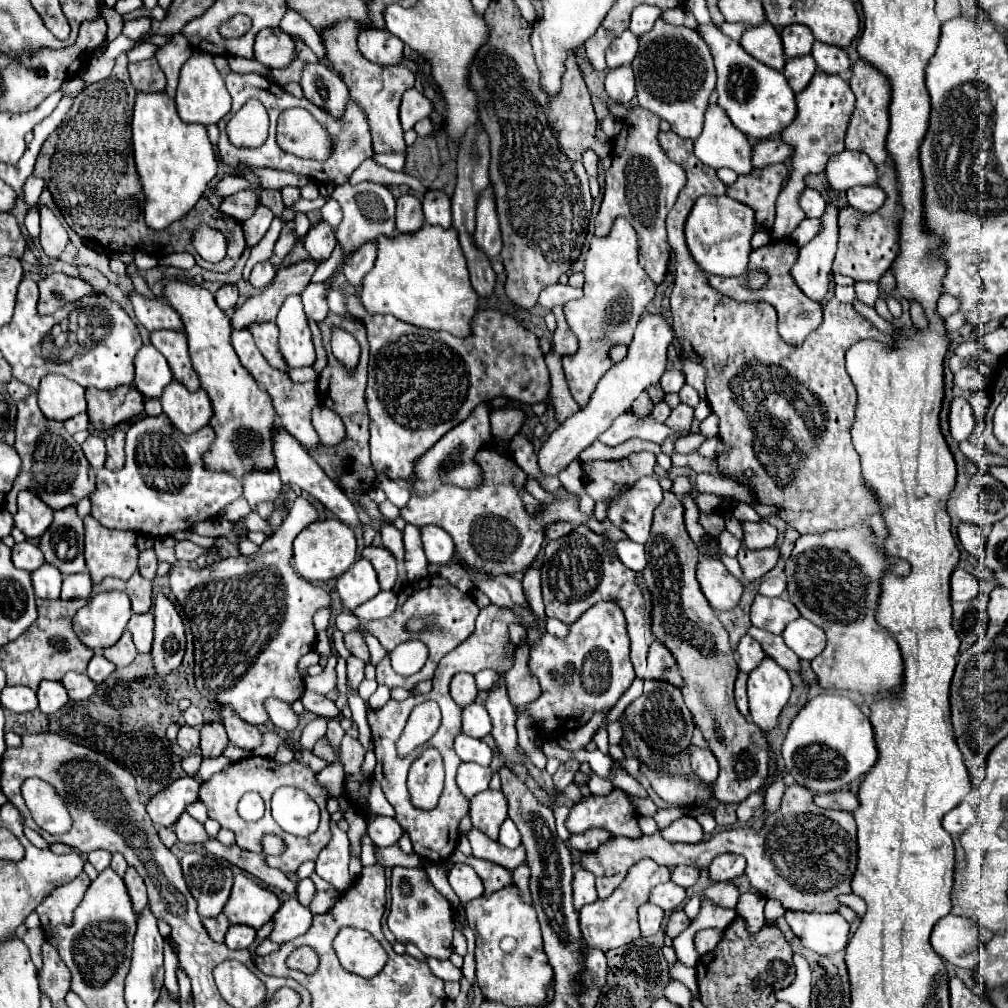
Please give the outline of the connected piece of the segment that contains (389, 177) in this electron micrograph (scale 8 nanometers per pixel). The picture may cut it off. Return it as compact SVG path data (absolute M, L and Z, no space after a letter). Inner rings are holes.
M374 158L364 160L360 164L360 168L354 172L354 176L350 176L352 184L364 182L364 180L368 180L368 182L382 182L384 186L392 186L392 184L400 186L400 184L404 184L404 186L416 190L416 192L426 192L428 190L428 188L422 186L420 180L416 180L416 178L404 174L404 172L392 172L386 166L380 166Z

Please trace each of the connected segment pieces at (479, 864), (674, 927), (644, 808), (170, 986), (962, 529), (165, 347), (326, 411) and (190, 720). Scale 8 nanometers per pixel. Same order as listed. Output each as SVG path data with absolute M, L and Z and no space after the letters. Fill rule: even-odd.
M454 852L452 854L452 862L464 862L464 864L470 864L476 874L482 878L484 882L484 896L490 896L492 892L512 884L512 874L506 872L506 868L498 866L498 864L492 864L488 860L478 860L478 858L466 858L462 852Z
M676 908L670 918L668 918L668 926L666 926L666 934L670 938L676 938L680 932L684 932L684 928L688 926L688 916L684 914L682 908Z
M632 796L634 800L634 806L636 806L636 812L640 812L641 816L653 817L658 808L650 797L638 798L638 796Z
M165 938L164 943L164 986L170 994L172 1000L178 998L178 980L176 980L176 970L179 966L178 950L170 938Z
M962 522L958 526L958 538L960 544L974 556L982 558L984 556L984 546L986 546L986 534L982 528L978 528L976 524L966 524Z
M156 330L150 334L150 340L168 360L174 378L178 382L182 382L190 392L196 392L200 388L200 380L190 364L186 334L184 332L170 332L170 330Z
M324 404L314 406L312 424L314 424L314 430L320 436L322 444L328 444L328 446L338 444L344 438L344 426L342 426L340 416Z
M190 706L186 712L184 712L184 720L188 726L192 728L200 728L204 724L204 718L202 718L202 710L198 706Z

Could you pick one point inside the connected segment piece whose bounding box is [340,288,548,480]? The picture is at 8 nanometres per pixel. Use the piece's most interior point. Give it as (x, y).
(421, 383)

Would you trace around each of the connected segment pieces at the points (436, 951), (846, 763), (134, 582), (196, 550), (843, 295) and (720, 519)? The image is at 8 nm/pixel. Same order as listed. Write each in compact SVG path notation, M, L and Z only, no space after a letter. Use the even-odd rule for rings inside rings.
M394 866L392 870L392 906L388 914L388 926L398 942L402 944L414 944L418 946L426 956L446 960L452 954L452 910L450 902L432 886L432 882L426 876L426 870L422 866L418 868L402 868ZM400 878L408 878L412 884L412 894L408 898L400 896L398 882Z
M820 694L808 700L792 720L782 744L782 758L794 780L812 792L836 792L864 776L878 760L874 728L846 696Z
M138 572L130 580L118 580L118 578L108 578L106 584L102 584L102 590L122 590L128 594L132 602L132 612L142 614L148 612L152 606L152 582L144 580Z
M188 540L176 542L176 546L174 546L176 560L186 560L186 562L192 562L192 560L196 560L200 554L208 554L208 552L210 552L210 550L204 550L204 548L200 548L200 546L196 546L196 544L188 542Z
M836 286L834 288L834 296L842 302L848 302L852 304L856 300L856 294L854 294L854 286Z
M722 512L700 514L698 524L700 524L700 526L702 526L710 536L716 536L718 532L722 532L722 530L724 530L724 516L722 516Z

